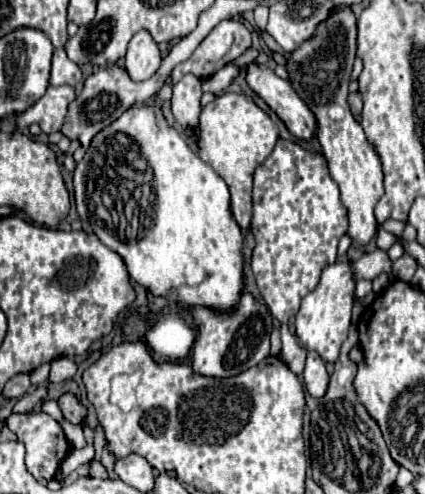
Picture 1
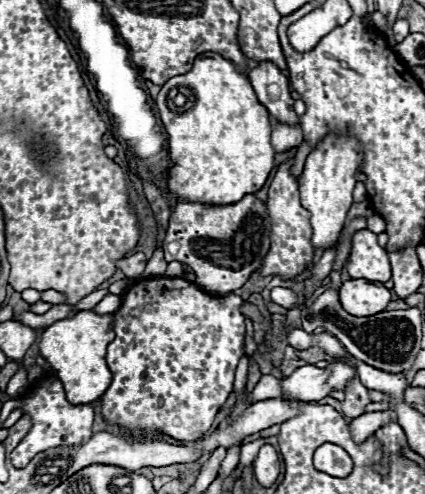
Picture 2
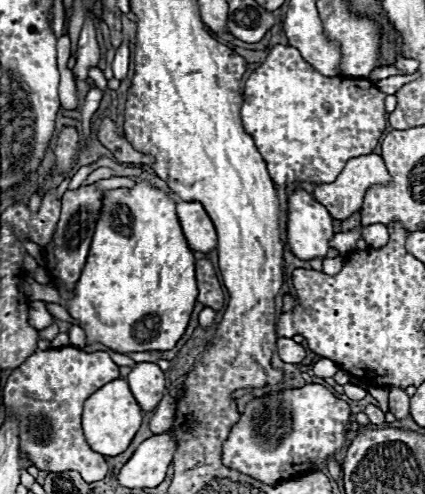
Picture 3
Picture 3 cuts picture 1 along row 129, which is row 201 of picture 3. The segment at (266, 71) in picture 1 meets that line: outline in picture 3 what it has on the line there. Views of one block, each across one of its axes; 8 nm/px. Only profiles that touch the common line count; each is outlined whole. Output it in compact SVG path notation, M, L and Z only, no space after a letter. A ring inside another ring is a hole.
M294 188L288 192L288 246L300 260L312 260L312 258L326 258L330 246L328 240L334 236L332 228L332 216L328 210L314 200L312 194L308 194L302 188Z

